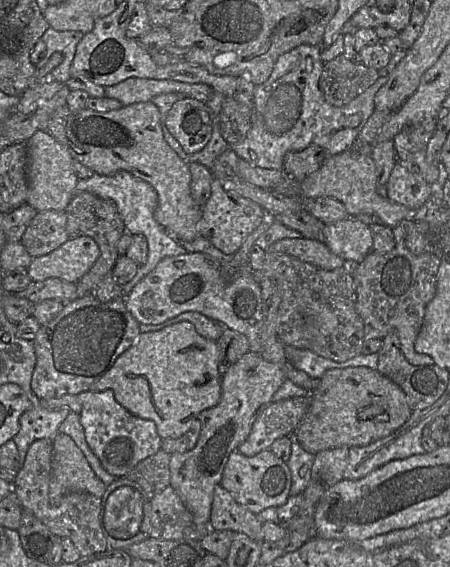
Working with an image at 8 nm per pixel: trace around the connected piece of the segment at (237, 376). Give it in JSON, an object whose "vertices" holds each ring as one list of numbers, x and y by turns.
{"vertices":[[249,350,222,375,220,401,199,414,202,427,195,447,170,455,170,486,197,522,209,525,214,488,220,484,230,453,246,440,254,422,271,403,274,393,285,379,282,366]]}

